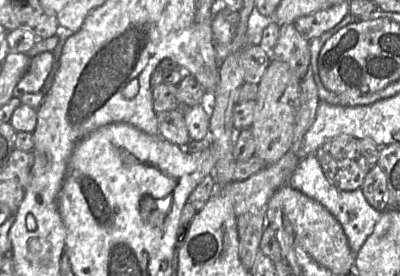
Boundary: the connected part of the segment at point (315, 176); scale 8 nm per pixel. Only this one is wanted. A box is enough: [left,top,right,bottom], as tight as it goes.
[288,153,382,256]

